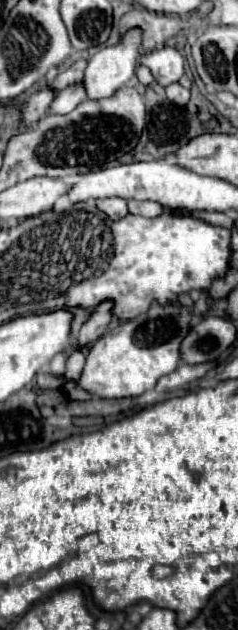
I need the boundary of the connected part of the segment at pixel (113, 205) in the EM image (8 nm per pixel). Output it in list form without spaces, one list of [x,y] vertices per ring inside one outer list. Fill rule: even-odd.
[[[111,197],[111,199],[97,199],[97,207],[107,213],[107,217],[111,219],[123,219],[129,209],[127,209],[127,201],[119,199],[119,197]]]

